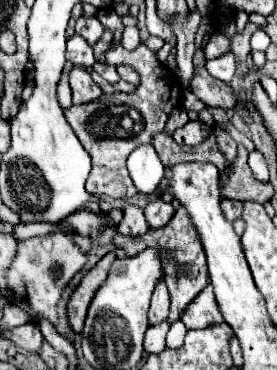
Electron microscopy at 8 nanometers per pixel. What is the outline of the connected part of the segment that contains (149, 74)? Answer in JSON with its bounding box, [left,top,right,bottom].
[64,42,182,198]

